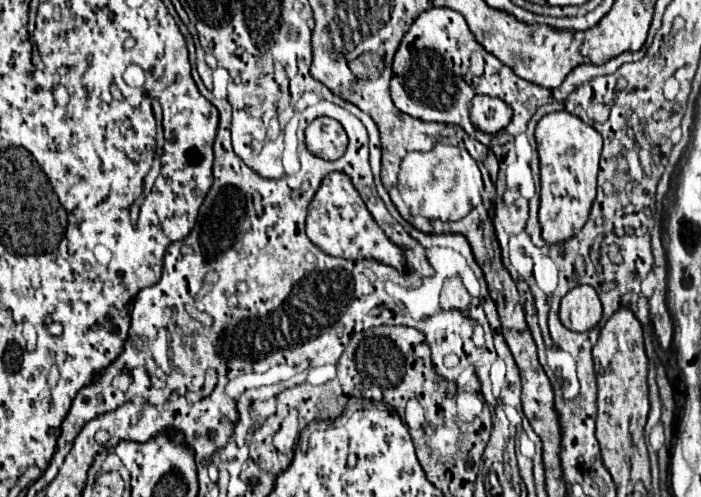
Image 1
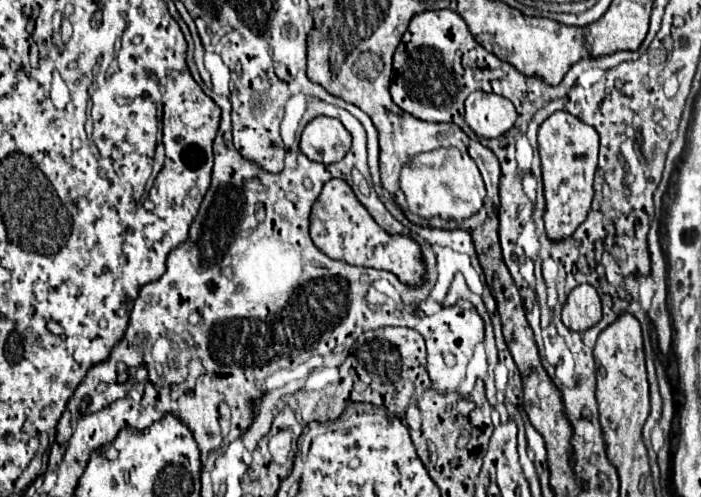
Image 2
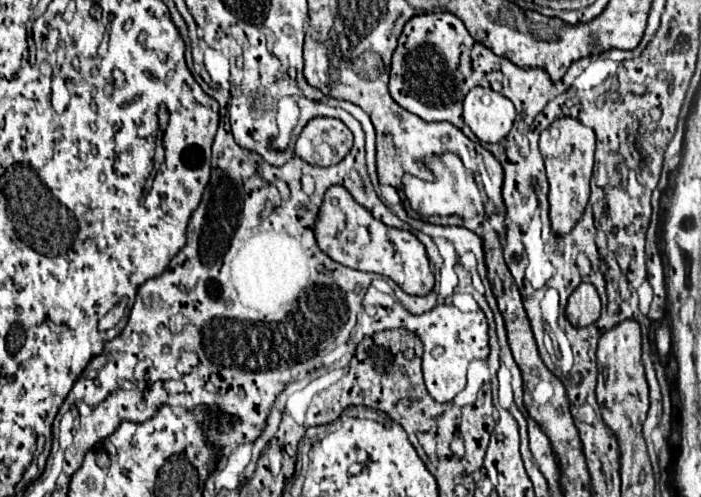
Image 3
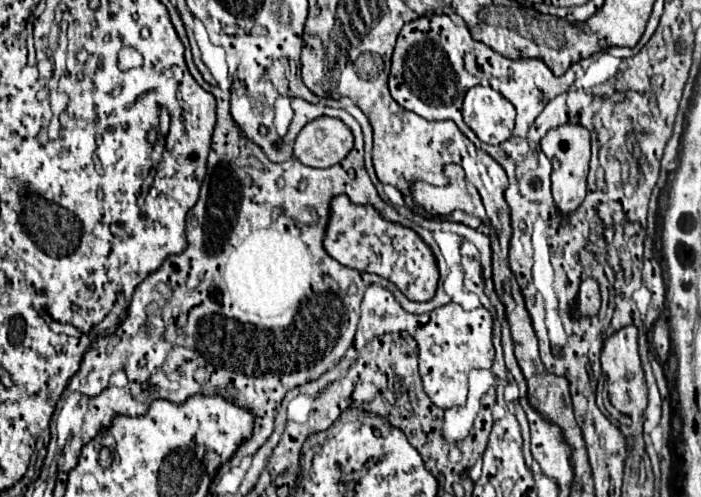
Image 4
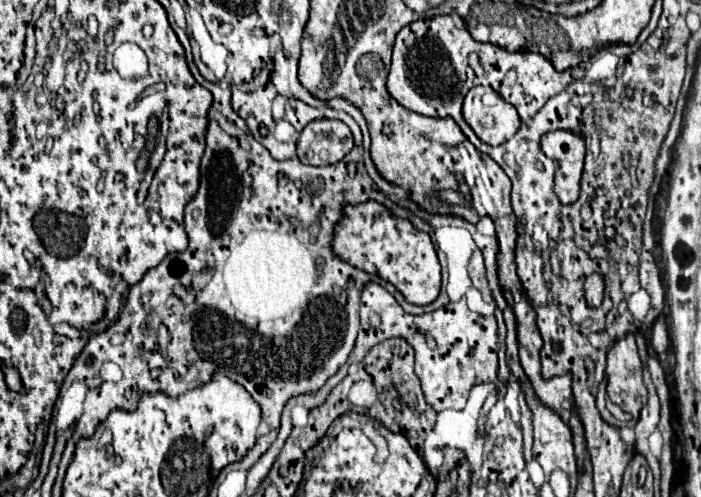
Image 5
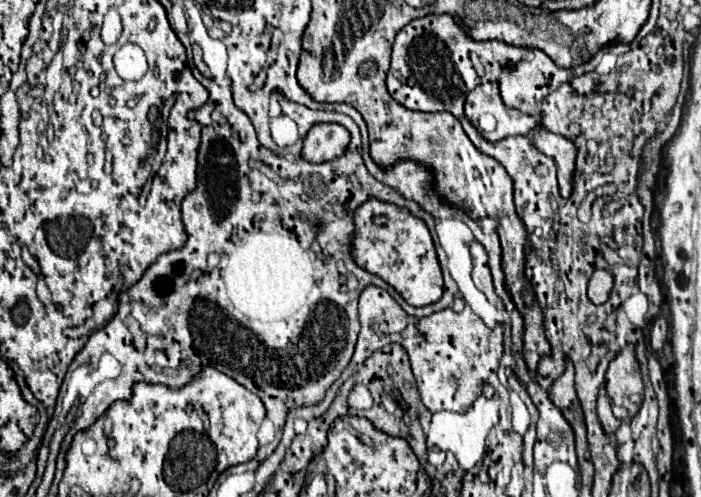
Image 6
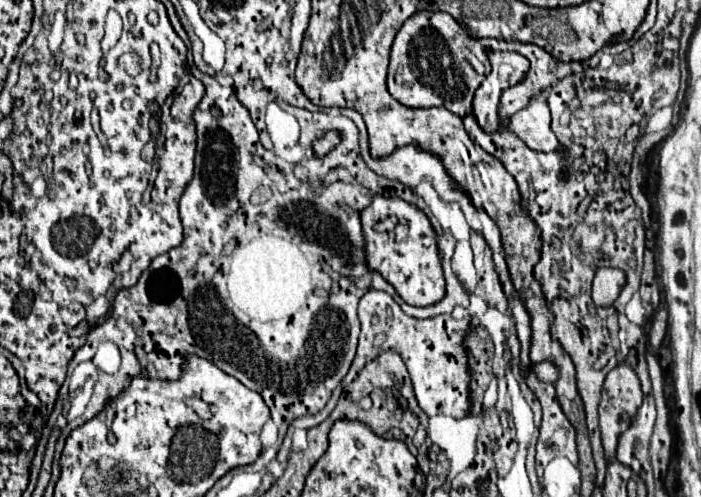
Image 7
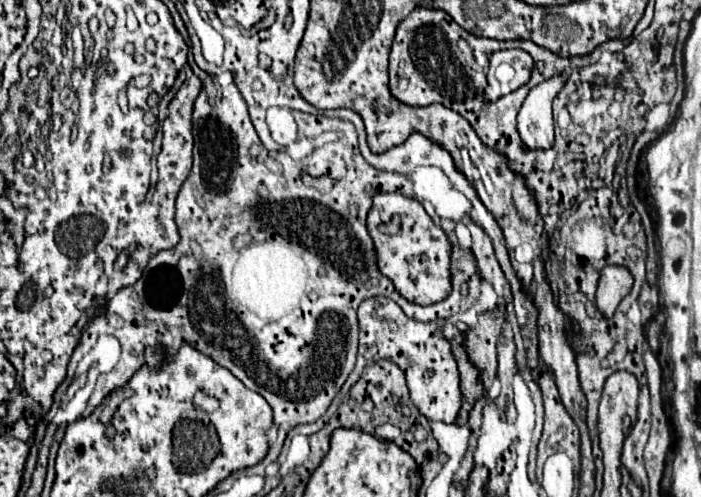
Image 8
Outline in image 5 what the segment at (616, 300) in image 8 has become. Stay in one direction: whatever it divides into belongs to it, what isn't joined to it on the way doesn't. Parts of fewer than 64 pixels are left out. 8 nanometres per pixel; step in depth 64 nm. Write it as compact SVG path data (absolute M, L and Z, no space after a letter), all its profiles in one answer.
M600 274L588 276L584 282L584 298L590 308L598 308L604 297L604 280Z

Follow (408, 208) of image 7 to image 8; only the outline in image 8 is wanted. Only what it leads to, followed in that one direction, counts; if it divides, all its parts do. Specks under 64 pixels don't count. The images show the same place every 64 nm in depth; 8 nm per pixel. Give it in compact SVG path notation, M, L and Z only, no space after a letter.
M376 194L368 212L368 234L372 236L378 268L388 276L396 290L414 304L440 302L450 292L450 242L440 226L436 226L422 204L402 194Z

